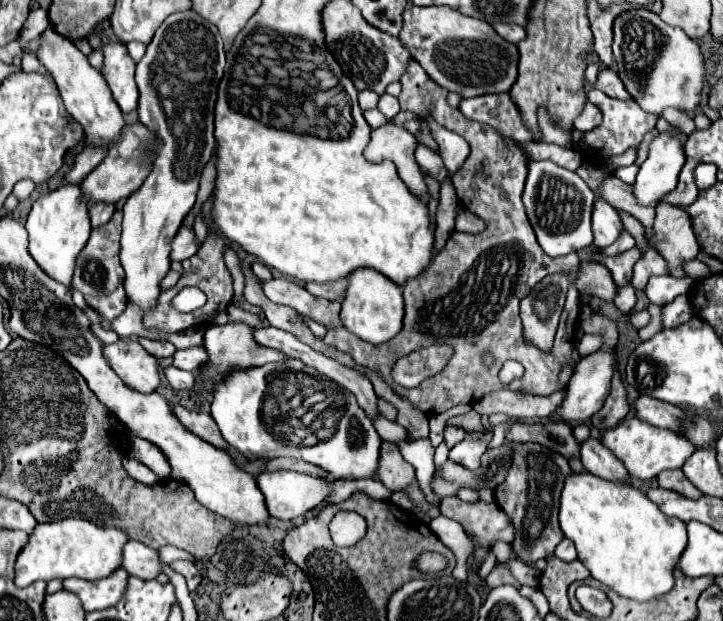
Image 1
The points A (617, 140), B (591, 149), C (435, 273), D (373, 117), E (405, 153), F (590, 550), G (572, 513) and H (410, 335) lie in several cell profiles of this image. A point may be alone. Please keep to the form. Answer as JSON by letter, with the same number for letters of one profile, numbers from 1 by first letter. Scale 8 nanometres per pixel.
{"A":1,"B":1,"C":2,"D":3,"E":4,"F":5,"G":5,"H":2}

